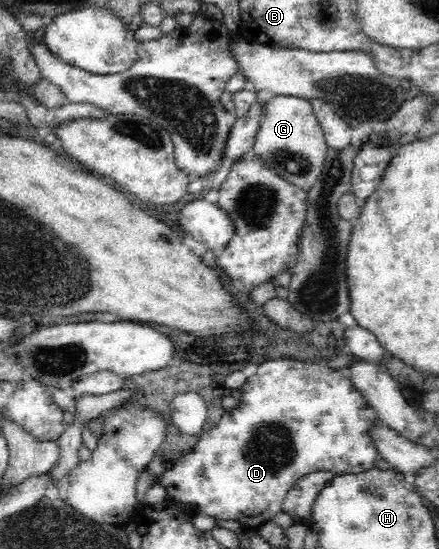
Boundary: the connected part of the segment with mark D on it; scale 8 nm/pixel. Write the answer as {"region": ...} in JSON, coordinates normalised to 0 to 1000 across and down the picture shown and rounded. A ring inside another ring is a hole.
{"region":[[[610,656],[590,663],[585,681],[565,687],[547,712],[544,736],[528,749],[508,752],[499,772],[474,789],[440,781],[456,803],[355,872],[401,916],[426,918],[437,927],[456,923],[467,938],[535,947],[547,964],[585,969],[642,929],[654,896],[692,865],[727,856],[781,865],[856,849],[863,829],[841,798],[841,785],[863,763],[809,699],[765,672],[722,659]]]}

